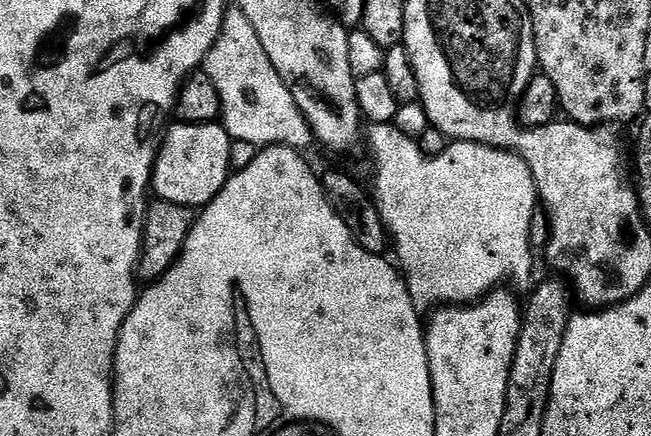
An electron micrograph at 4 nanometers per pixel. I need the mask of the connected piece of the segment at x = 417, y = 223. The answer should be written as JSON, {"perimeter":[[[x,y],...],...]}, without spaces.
{"perimeter":[[[393,123],[371,125],[366,132],[366,144],[367,140],[369,146],[372,147],[372,164],[376,167],[374,199],[382,214],[382,222],[388,228],[388,235],[394,245],[394,252],[396,248],[397,257],[395,256],[395,259],[402,269],[404,279],[408,281],[408,289],[417,309],[436,310],[441,306],[471,306],[476,301],[483,300],[489,292],[507,285],[504,284],[507,280],[516,284],[519,280],[531,278],[534,253],[530,246],[530,222],[531,216],[538,208],[538,193],[530,166],[521,156],[502,148],[492,148],[489,144],[472,144],[468,140],[449,143],[447,150],[442,154],[427,156],[420,149],[419,143],[415,139],[402,134],[401,130],[398,130]]]}

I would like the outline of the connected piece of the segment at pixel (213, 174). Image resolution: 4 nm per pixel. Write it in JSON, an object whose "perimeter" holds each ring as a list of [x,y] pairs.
{"perimeter":[[[220,122],[173,123],[163,133],[160,142],[160,153],[156,155],[156,165],[152,171],[151,191],[159,199],[174,202],[183,208],[193,210],[203,208],[222,191],[233,171],[230,160],[232,142],[232,137]]]}

